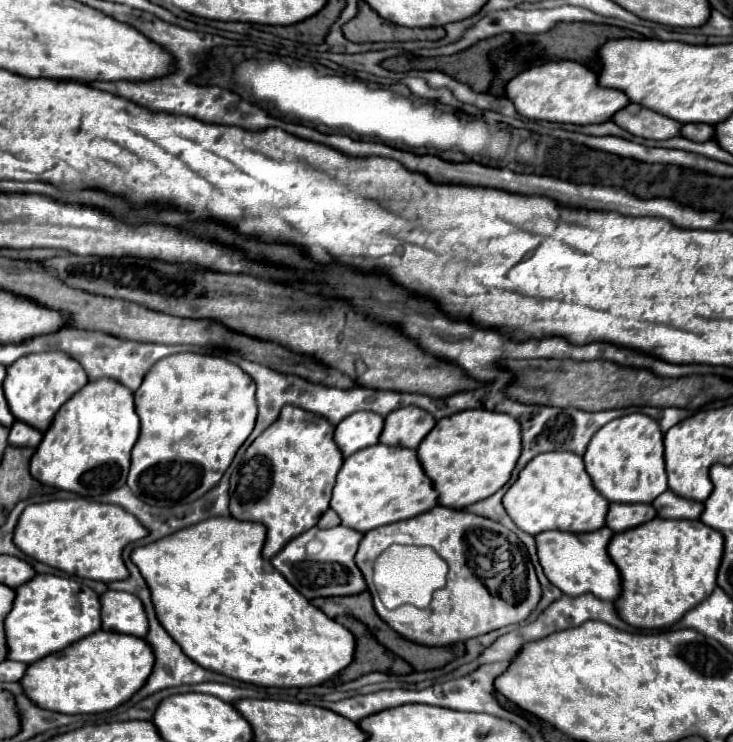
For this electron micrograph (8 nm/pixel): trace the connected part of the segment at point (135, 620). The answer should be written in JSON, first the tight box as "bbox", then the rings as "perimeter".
{"bbox":[100,590,148,638],"perimeter":[[[106,590],[100,596],[102,604],[102,630],[130,634],[144,638],[148,632],[148,620],[142,602],[130,592]]]}

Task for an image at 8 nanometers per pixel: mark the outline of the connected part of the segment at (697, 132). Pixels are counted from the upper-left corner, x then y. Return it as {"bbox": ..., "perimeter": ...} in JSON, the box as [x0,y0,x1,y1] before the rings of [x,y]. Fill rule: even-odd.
{"bbox":[680,124,714,142],"perimeter":[[[682,124],[680,134],[688,140],[694,142],[706,142],[714,138],[714,126],[706,126],[706,124]]]}

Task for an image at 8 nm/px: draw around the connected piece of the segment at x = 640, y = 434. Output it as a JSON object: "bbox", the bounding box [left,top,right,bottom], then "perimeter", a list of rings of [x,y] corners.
{"bbox":[584,414,668,504],"perimeter":[[[628,414],[598,430],[584,454],[584,464],[596,490],[610,502],[650,504],[668,490],[664,468],[664,434],[658,422],[646,414]]]}

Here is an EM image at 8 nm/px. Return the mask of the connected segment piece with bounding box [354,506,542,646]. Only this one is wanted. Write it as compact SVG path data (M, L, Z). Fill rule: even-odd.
M434 506L432 510L418 514L410 520L394 522L366 532L358 546L354 562L364 574L364 580L368 582L368 590L372 594L378 616L400 636L424 646L448 646L508 624L518 624L530 616L542 594L528 552L514 532L510 532L494 520L470 514L466 510L452 510L444 506ZM392 544L430 546L448 562L448 584L432 594L432 606L428 606L426 610L410 604L400 606L396 610L388 610L380 602L378 592L372 586L372 564L380 556L380 552L384 552ZM492 558L506 560L502 578L498 572L500 566L488 566L488 560ZM488 588L514 588L514 604L492 594Z

